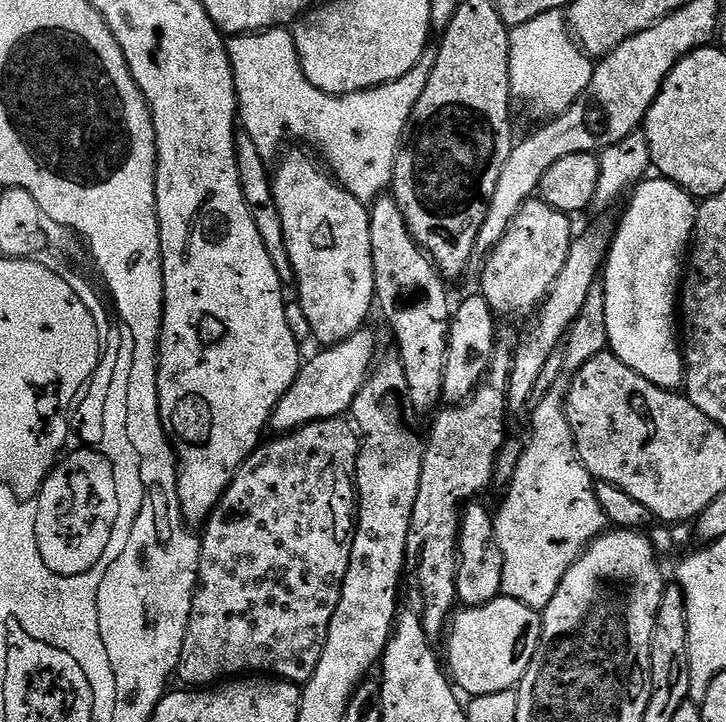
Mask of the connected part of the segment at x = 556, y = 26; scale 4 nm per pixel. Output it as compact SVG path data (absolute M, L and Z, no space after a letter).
M563 11L538 14L522 26L511 29L510 38L510 86L517 101L525 100L536 116L555 118L562 115L590 86L594 67L589 56L576 43Z

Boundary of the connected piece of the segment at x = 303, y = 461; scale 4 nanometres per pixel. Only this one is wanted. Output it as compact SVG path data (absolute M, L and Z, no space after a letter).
M337 418L335 420L319 420L310 422L306 426L296 428L292 432L285 432L277 435L276 440L261 443L260 447L253 452L252 457L241 466L238 474L228 483L228 489L222 494L222 498L216 503L216 509L209 514L206 523L202 528L202 539L200 541L200 578L196 586L196 597L192 600L190 618L186 626L186 638L182 642L182 654L175 670L175 675L180 676L181 685L184 686L212 686L225 678L240 678L245 674L267 674L272 678L287 680L297 686L302 686L318 670L318 658L322 658L322 650L326 646L326 638L330 630L330 618L334 618L334 610L338 610L338 598L342 598L342 582L346 582L346 570L350 566L350 550L352 549L352 534L356 530L356 513L358 511L358 501L356 499L356 459L360 453L360 438L351 423L347 419Z

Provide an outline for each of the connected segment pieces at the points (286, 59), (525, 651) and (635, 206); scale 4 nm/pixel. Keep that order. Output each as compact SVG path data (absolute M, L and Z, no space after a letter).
M270 28L263 32L236 34L227 41L227 45L232 73L236 79L238 120L254 140L254 145L260 148L263 157L271 158L276 151L279 153L284 132L288 132L292 140L305 140L306 143L321 148L324 151L323 163L334 173L336 181L350 194L354 194L354 198L371 202L391 189L400 139L404 136L404 128L408 124L412 107L416 105L418 98L422 98L422 90L426 90L426 82L434 70L435 47L428 47L418 66L414 66L410 74L402 74L402 78L394 82L345 96L328 96L306 78L291 31Z
M501 594L477 608L461 607L450 621L447 636L446 668L453 685L472 698L497 694L515 689L526 674L542 638L542 616L537 609Z
M663 178L645 179L636 185L631 193L632 201L628 204L628 209L624 212L624 217L620 220L620 229L615 229L612 237L612 243L608 249L608 258L604 265L602 273L602 283L604 285L604 297L606 298L606 330L608 331L608 348L620 359L623 364L630 366L630 370L634 370L642 378L646 378L646 382L654 382L654 386L659 388L667 388L676 390L683 385L684 382L684 353L682 351L682 340L678 335L678 301L682 296L682 273L686 268L686 253L689 251L690 245L694 239L696 231L696 210L697 201L684 188L678 187L674 182Z

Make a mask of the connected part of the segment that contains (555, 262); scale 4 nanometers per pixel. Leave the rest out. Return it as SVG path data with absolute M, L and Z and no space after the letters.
M533 198L526 201L522 210L510 222L502 242L487 253L484 269L480 272L479 295L486 298L497 317L528 316L539 309L554 286L554 278L562 274L570 246L574 239L569 213L559 212L545 200Z

